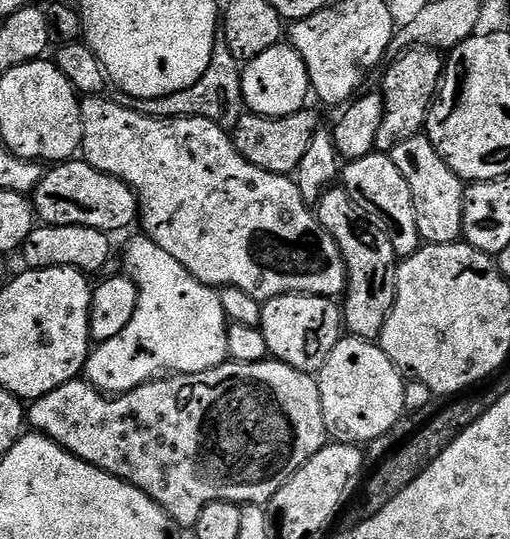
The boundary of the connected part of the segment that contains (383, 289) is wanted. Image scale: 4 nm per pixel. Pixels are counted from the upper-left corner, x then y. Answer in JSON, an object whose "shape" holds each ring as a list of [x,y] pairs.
{"shape":[[[326,189],[316,204],[316,213],[318,223],[330,233],[332,240],[336,240],[346,266],[346,303],[343,301],[340,306],[345,329],[356,338],[381,339],[396,296],[399,255],[394,253],[392,244],[388,244],[388,236],[370,225],[353,206],[346,190]]]}

